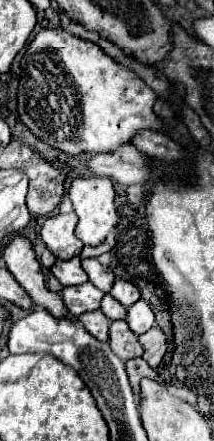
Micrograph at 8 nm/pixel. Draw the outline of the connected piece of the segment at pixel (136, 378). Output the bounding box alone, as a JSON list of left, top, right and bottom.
[126,358,158,396]

